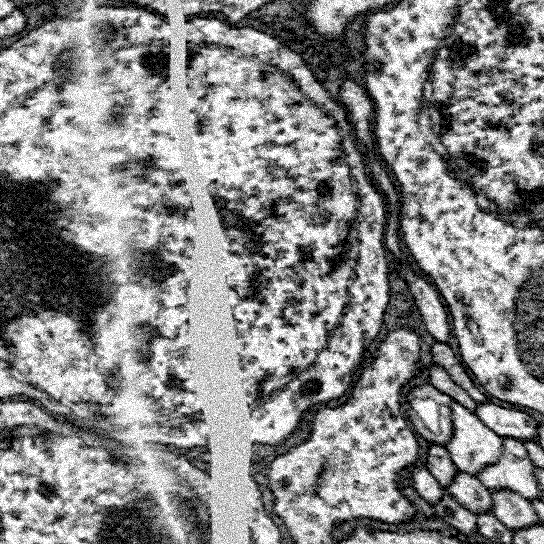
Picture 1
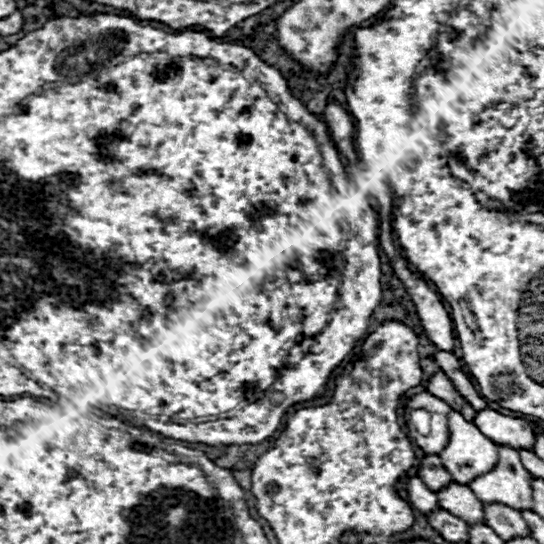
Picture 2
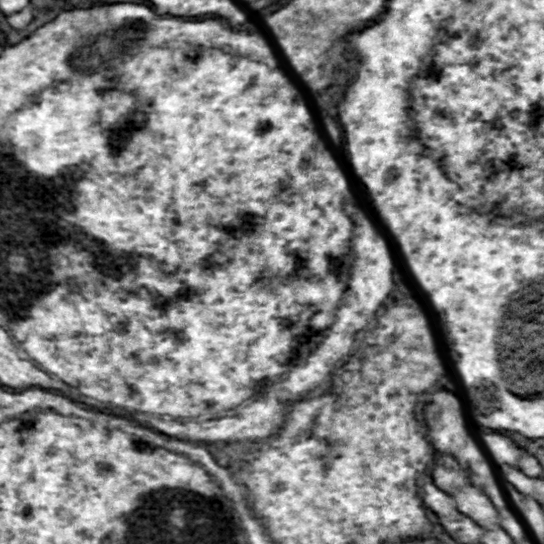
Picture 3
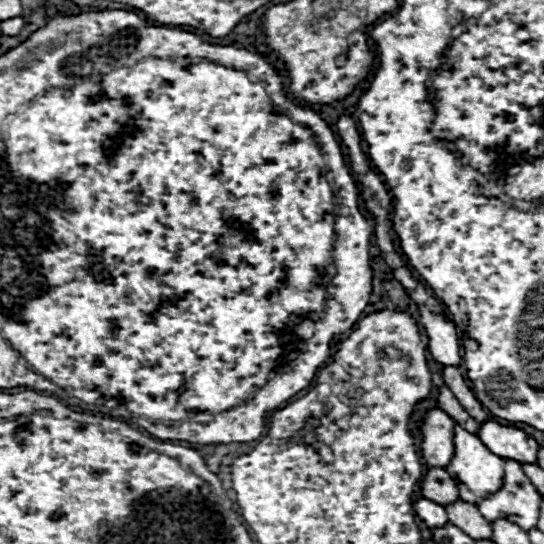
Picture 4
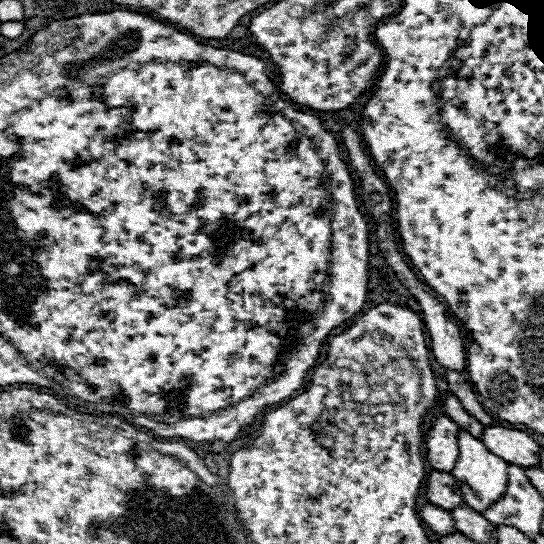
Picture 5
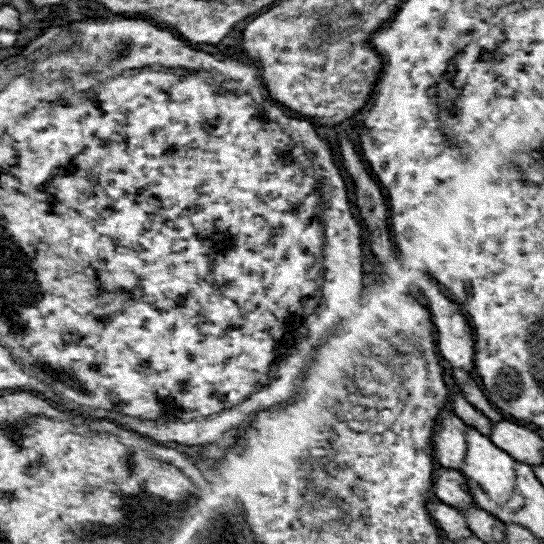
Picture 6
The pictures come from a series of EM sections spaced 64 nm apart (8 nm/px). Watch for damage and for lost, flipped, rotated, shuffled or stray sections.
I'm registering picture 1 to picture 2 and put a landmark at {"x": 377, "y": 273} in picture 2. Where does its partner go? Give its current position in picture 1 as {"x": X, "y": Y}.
{"x": 384, "y": 270}

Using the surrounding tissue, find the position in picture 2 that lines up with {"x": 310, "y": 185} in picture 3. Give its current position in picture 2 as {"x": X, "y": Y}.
{"x": 290, "y": 199}

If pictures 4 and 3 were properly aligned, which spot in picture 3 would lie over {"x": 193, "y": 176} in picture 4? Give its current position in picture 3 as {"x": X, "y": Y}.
{"x": 203, "y": 170}

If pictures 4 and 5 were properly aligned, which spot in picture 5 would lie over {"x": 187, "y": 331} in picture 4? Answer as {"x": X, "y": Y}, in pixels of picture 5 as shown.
{"x": 187, "y": 331}

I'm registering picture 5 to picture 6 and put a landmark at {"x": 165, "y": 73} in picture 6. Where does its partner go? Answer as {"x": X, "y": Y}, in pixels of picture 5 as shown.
{"x": 170, "y": 67}

